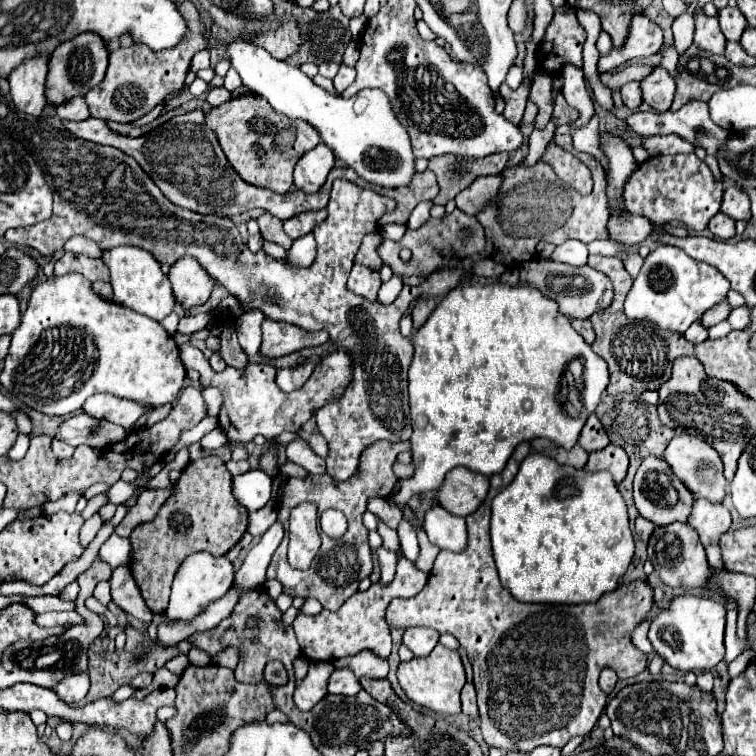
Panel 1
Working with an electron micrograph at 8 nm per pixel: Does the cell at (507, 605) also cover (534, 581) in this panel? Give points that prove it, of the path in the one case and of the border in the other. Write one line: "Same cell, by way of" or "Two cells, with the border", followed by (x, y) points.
Two cells, with the border (491, 515), (490, 537), (498, 575), (501, 584), (519, 602), (544, 605), (586, 604), (597, 602), (603, 594), (614, 590)

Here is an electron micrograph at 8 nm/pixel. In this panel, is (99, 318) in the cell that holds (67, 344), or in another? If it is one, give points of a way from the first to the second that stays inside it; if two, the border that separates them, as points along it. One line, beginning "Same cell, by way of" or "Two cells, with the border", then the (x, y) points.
Same cell, by way of (91, 324)

